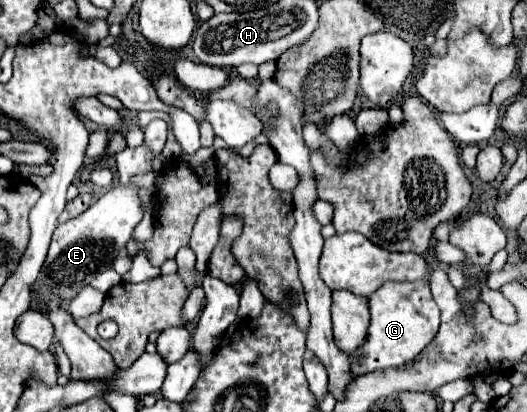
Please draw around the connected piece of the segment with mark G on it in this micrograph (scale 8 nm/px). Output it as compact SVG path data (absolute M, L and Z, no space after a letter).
M384 282L368 298L368 304L372 322L368 326L366 342L352 354L350 372L354 378L380 368L394 368L412 362L438 332L440 310L426 282Z

